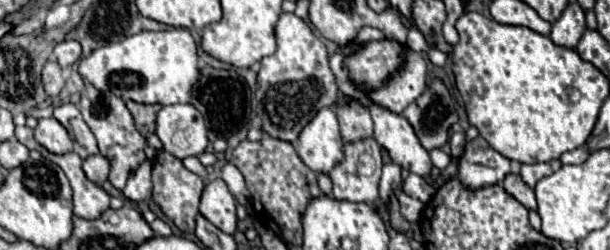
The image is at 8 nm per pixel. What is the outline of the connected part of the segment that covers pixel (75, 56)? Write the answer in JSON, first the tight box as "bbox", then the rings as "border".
{"bbox":[54,40,82,68],"border":[[[64,40],[64,42],[56,44],[56,48],[54,48],[54,56],[62,68],[68,68],[74,62],[78,62],[80,54],[82,54],[82,48],[80,48],[80,42],[76,42],[76,40]]]}

